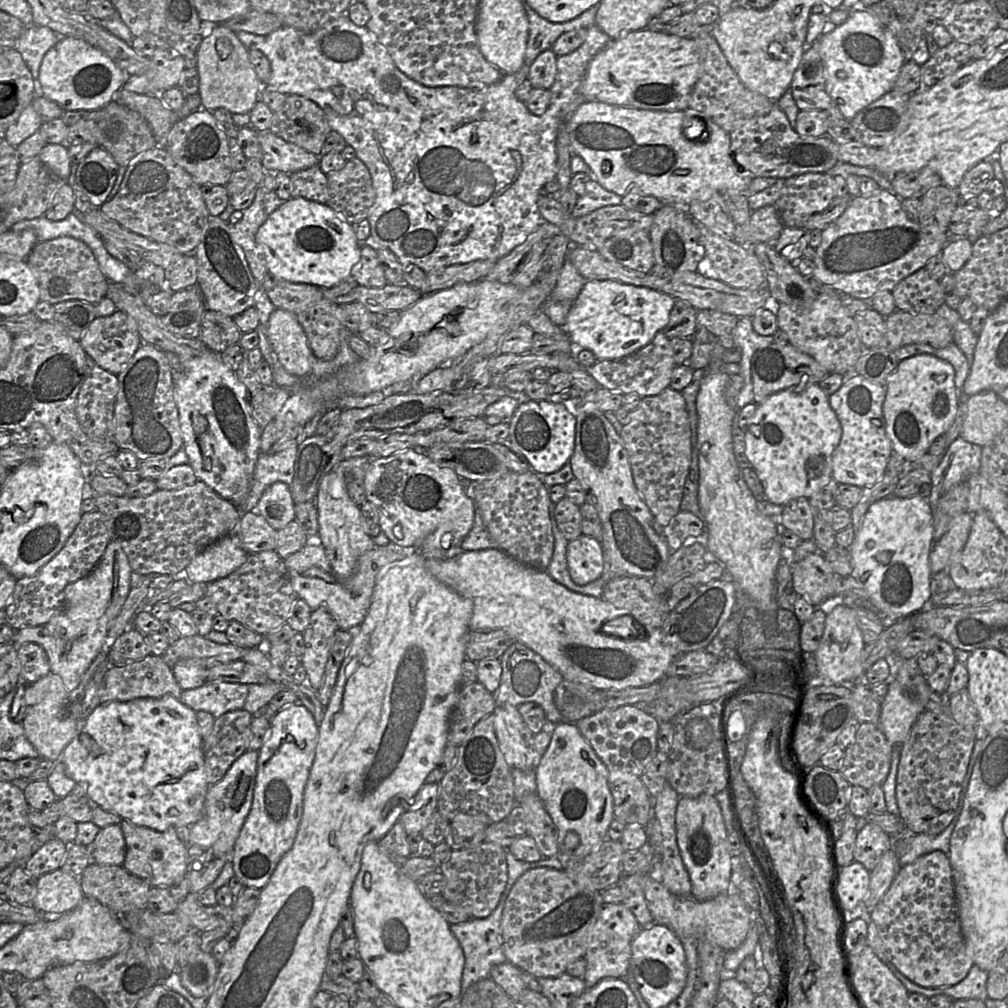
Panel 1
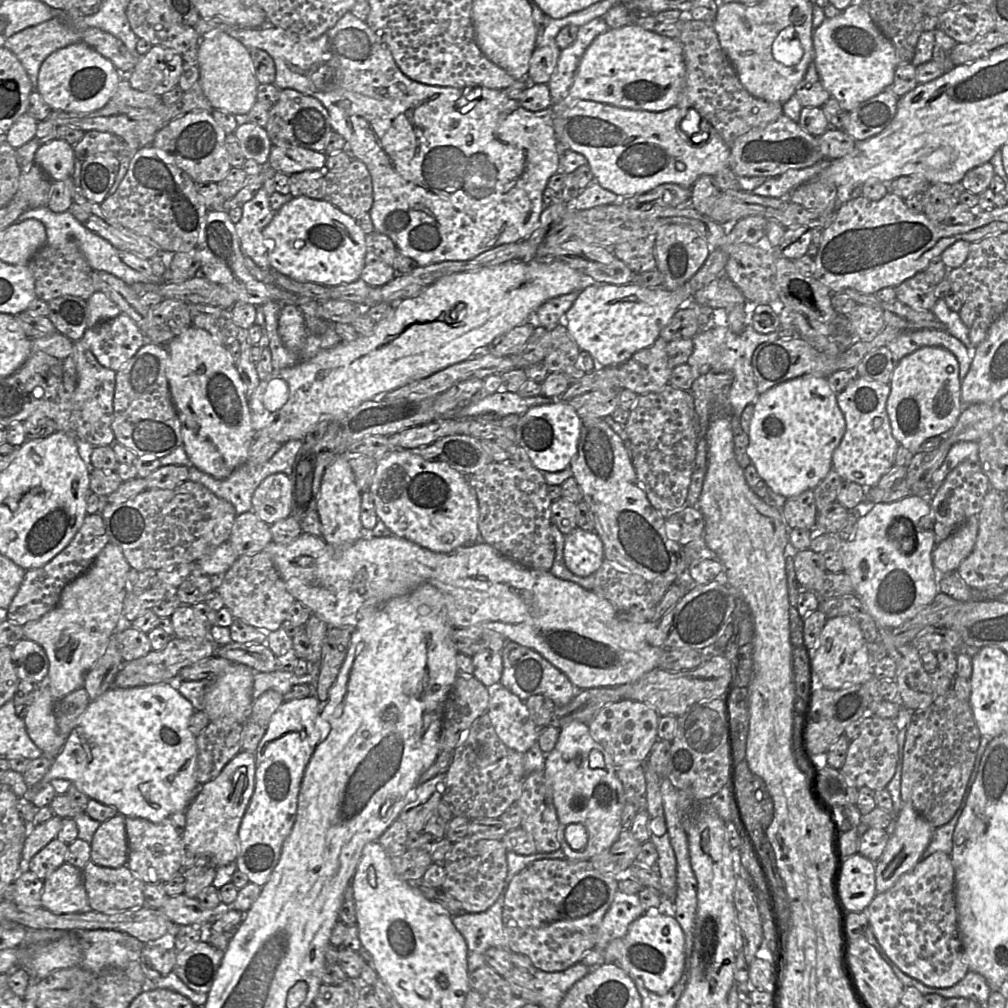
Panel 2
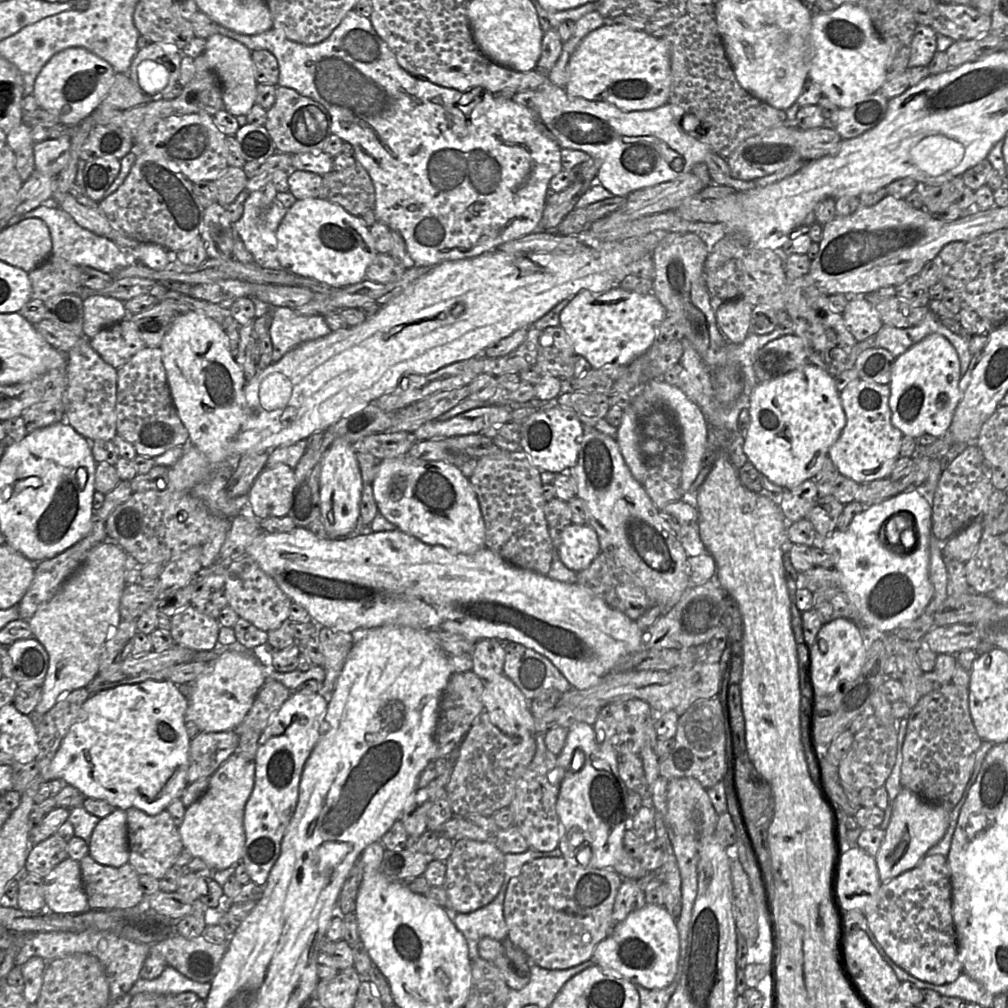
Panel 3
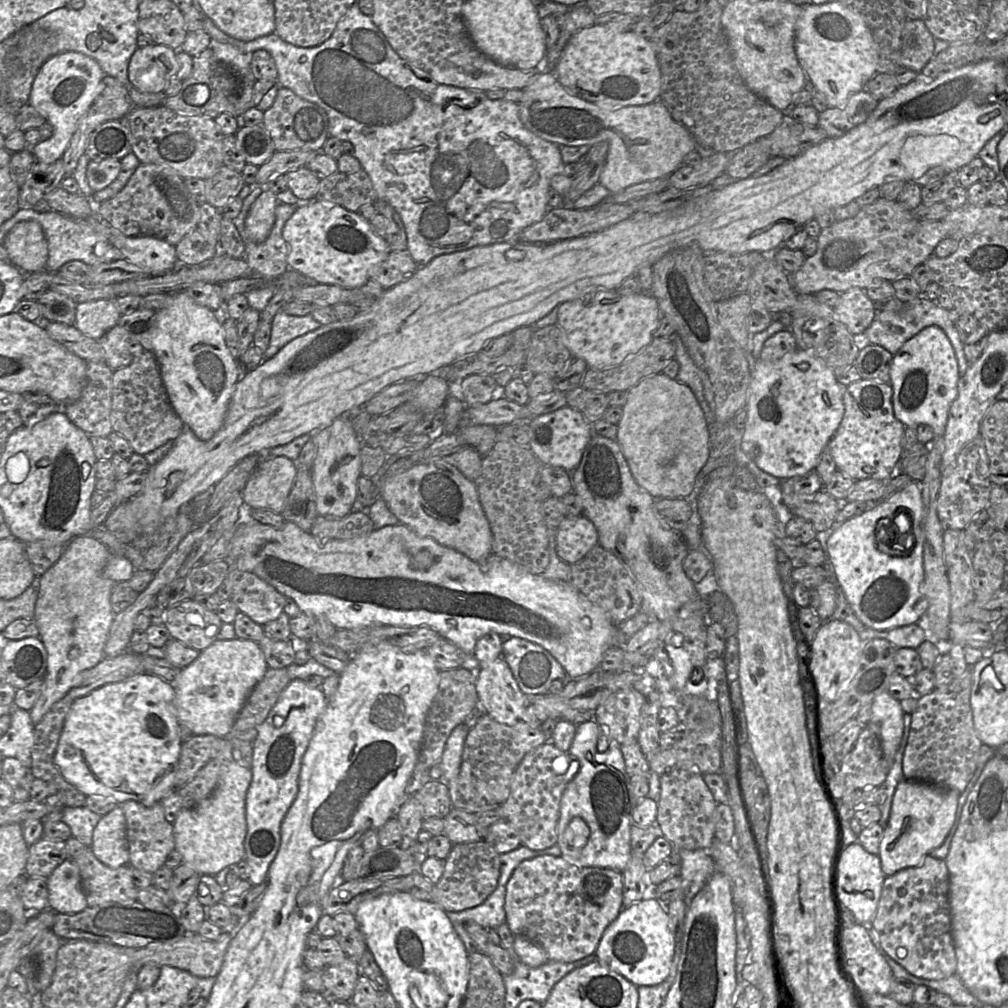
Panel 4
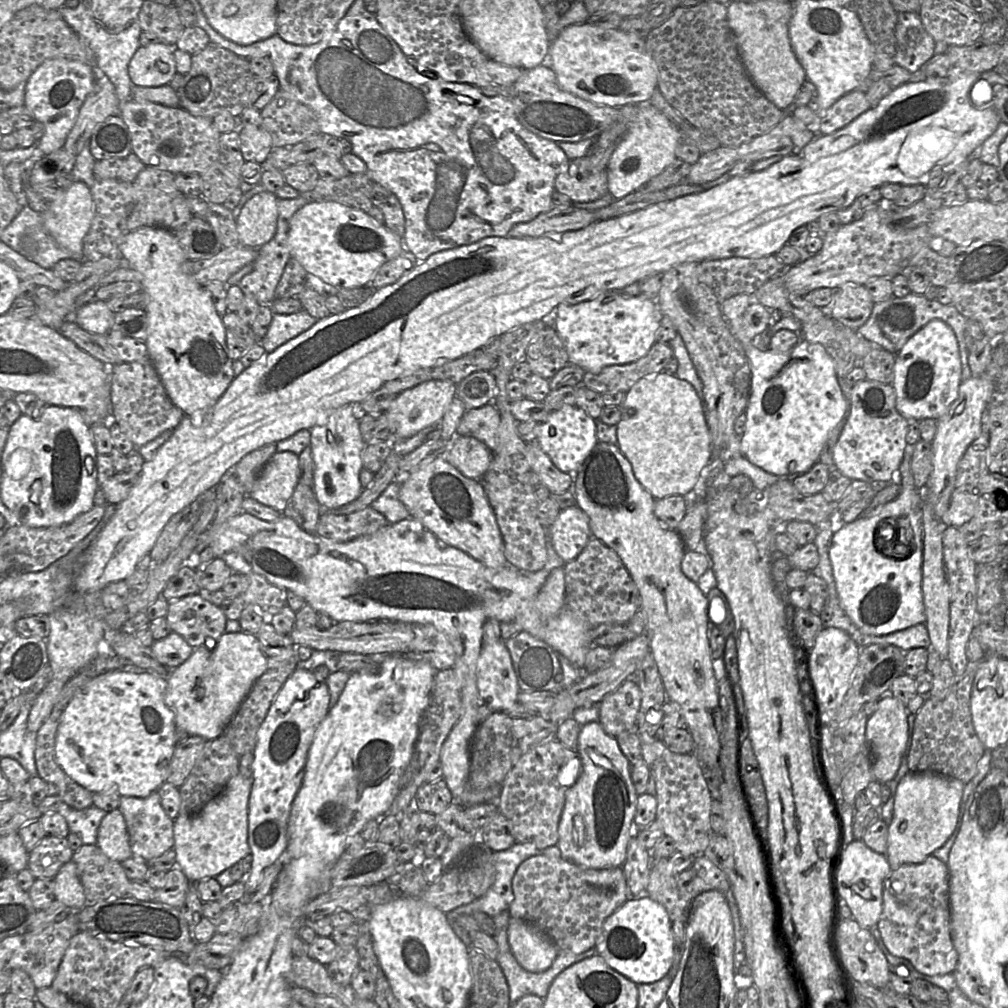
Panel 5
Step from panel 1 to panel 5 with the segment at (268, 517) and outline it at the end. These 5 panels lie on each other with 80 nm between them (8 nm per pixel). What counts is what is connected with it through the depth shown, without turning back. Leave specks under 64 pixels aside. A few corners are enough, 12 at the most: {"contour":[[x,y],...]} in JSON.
{"contour":[[275,453],[246,496],[283,513],[299,456]]}

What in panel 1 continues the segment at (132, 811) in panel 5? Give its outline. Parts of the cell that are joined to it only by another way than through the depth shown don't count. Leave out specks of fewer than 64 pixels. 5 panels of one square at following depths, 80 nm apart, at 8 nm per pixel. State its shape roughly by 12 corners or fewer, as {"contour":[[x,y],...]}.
{"contour":[[122,819],[123,868],[151,887],[188,873],[175,827]]}

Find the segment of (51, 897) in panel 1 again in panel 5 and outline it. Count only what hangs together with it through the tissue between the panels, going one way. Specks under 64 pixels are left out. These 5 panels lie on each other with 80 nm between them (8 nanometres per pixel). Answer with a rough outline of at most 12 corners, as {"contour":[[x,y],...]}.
{"contour":[[73,860],[53,880],[55,900],[71,911],[87,904]]}

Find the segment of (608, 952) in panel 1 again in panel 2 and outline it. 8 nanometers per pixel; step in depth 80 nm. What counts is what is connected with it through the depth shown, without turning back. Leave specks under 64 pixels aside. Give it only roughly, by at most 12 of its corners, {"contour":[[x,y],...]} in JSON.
{"contour":[[618,889],[593,949],[604,954],[644,913],[638,894]]}

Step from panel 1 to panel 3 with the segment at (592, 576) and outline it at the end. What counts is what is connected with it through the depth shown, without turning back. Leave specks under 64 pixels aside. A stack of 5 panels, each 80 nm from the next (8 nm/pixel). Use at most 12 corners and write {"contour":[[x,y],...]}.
{"contour":[[590,525],[560,531],[558,553],[570,570],[587,569],[600,552]]}

